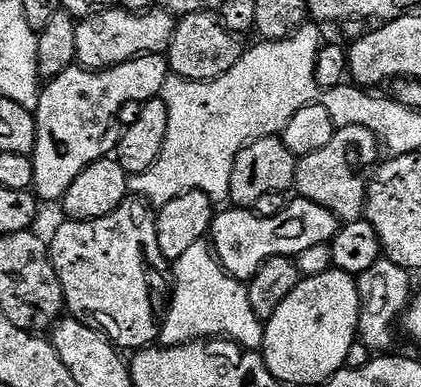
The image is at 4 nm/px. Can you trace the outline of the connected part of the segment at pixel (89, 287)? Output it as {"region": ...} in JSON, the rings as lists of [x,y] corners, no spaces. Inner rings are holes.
{"region":[[[126,201],[121,204],[119,209],[115,209],[115,213],[111,213],[107,217],[99,217],[95,221],[83,221],[82,223],[65,221],[62,222],[62,227],[54,233],[53,239],[51,238],[51,242],[49,243],[49,256],[53,258],[55,273],[63,285],[65,305],[68,314],[76,317],[80,323],[85,323],[91,329],[95,329],[99,334],[106,335],[113,343],[113,346],[118,349],[126,349],[125,347],[133,347],[132,349],[144,349],[150,345],[156,344],[161,337],[163,312],[166,310],[167,304],[171,298],[171,283],[167,278],[167,261],[159,249],[157,217],[152,210],[150,212],[149,210],[151,210],[151,207],[148,202]]]}

